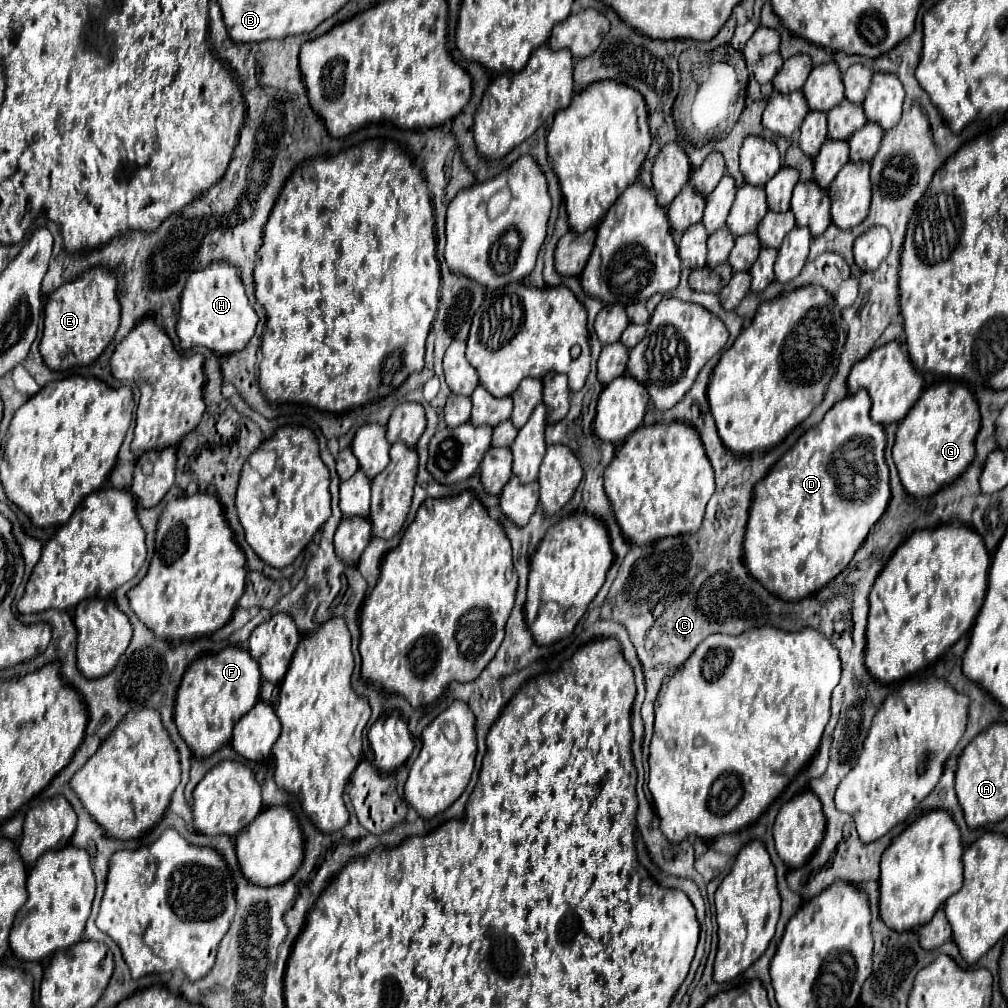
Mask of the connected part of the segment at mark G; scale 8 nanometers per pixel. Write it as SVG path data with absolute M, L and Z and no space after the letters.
M948 380L926 388L896 430L892 458L904 490L912 496L926 496L936 492L938 486L958 478L974 460L974 440L978 430L978 404L964 384Z

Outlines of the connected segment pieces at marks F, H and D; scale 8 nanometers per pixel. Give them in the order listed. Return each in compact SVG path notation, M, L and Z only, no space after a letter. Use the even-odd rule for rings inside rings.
M230 646L218 654L200 656L188 666L178 688L174 722L196 758L208 758L230 742L234 724L258 702L260 684L258 660L246 648Z
M214 262L188 276L180 298L180 316L176 326L182 348L206 346L216 354L232 354L250 342L256 324L258 316L246 298L236 266L230 266L228 262Z
M866 390L836 402L818 426L812 426L756 484L744 536L744 562L748 572L772 594L784 600L802 600L834 580L864 544L868 532L884 514L890 500L888 466L884 460L886 432L870 420Z

